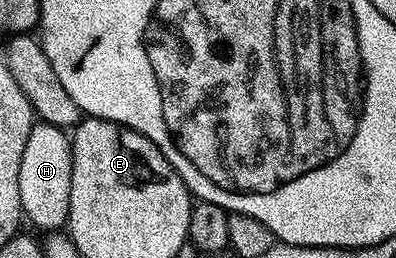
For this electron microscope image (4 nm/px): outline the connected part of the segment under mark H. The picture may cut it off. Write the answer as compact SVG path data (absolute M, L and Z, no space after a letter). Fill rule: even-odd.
M35 122L19 168L20 206L28 223L30 221L44 232L57 232L66 227L70 212L72 167L72 141L68 133L47 122Z

